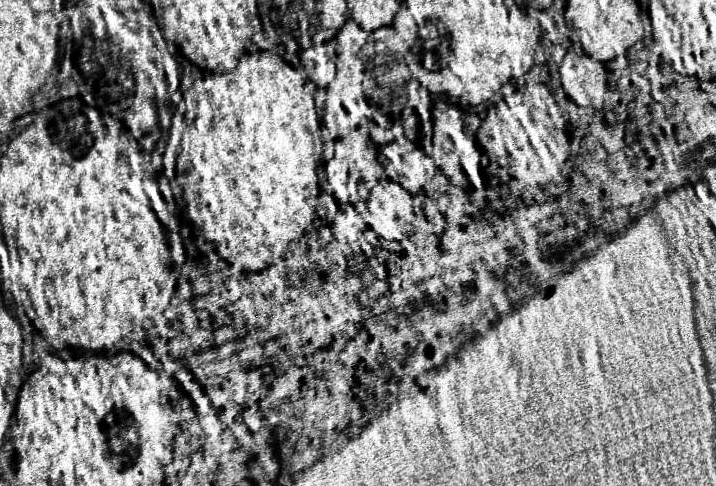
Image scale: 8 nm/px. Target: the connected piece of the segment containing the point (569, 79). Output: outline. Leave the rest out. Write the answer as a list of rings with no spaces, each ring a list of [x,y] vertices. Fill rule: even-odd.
[[[572,48],[564,54],[558,72],[564,92],[578,106],[598,106],[604,100],[608,92],[606,72],[598,62],[578,48]]]

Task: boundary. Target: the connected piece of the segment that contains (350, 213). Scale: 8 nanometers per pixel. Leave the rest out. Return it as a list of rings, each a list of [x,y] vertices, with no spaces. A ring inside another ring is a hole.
[[[338,204],[332,220],[332,236],[340,244],[354,244],[362,232],[364,232],[364,222],[352,204]]]

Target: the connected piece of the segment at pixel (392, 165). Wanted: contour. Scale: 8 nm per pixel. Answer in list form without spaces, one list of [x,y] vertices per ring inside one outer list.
[[[396,138],[376,148],[378,164],[388,180],[400,184],[410,196],[416,196],[434,176],[434,162],[408,138]]]

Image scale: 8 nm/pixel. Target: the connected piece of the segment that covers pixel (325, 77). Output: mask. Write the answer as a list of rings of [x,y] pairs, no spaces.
[[[330,42],[312,46],[308,50],[300,52],[300,64],[312,78],[312,82],[320,88],[326,88],[334,78],[334,62],[336,62],[336,50]]]

